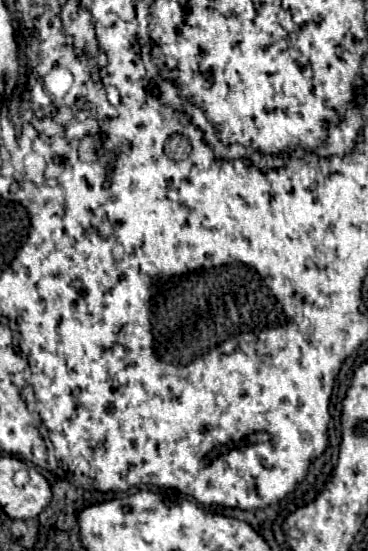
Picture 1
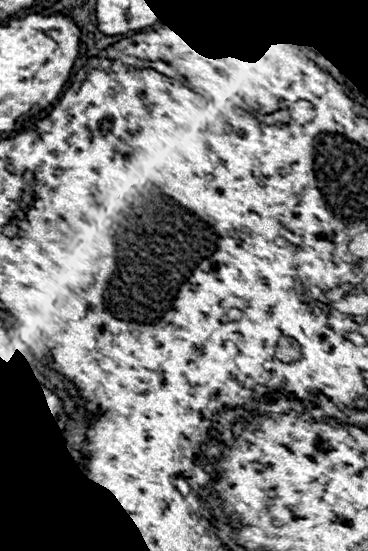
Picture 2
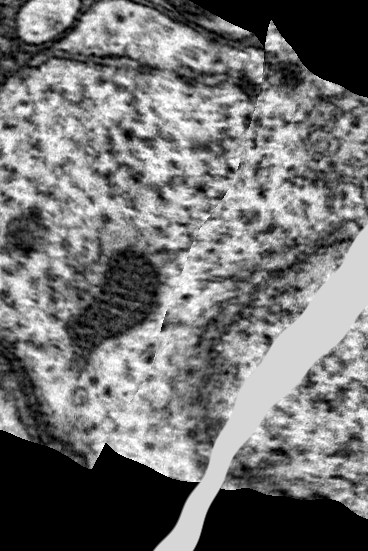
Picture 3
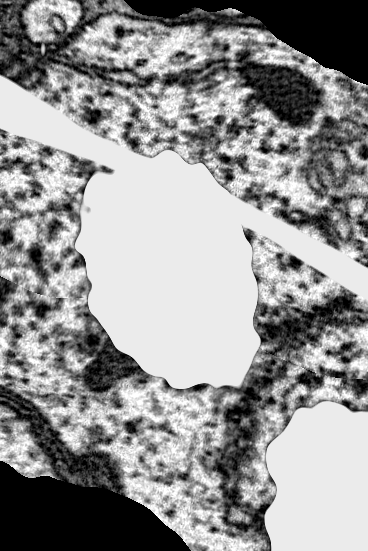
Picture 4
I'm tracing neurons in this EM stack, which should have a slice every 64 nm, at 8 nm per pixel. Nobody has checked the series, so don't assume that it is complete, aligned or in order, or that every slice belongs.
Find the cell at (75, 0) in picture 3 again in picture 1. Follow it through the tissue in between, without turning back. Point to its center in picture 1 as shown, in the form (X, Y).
(25, 503)

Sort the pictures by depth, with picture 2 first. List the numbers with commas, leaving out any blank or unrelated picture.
2, 1, 4, 3

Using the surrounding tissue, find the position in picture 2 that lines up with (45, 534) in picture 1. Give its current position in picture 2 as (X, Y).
(78, 0)

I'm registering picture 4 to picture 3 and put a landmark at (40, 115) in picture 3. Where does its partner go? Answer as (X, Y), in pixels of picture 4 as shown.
(33, 155)

